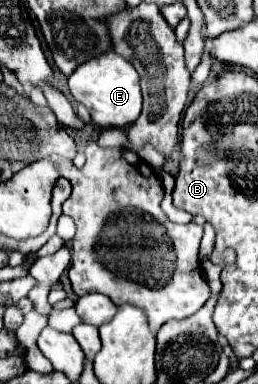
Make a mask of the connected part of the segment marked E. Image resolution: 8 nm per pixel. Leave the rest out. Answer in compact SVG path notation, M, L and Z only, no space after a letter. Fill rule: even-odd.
M108 50L80 64L68 78L68 86L74 100L82 102L88 108L92 122L102 128L126 128L140 116L142 110L140 76L136 68L132 68L132 64L118 56L114 50Z

